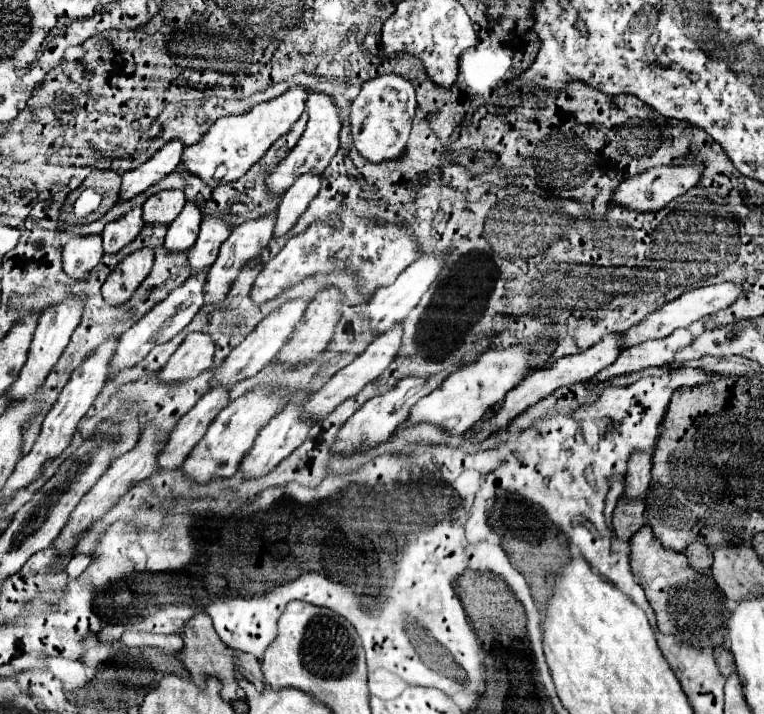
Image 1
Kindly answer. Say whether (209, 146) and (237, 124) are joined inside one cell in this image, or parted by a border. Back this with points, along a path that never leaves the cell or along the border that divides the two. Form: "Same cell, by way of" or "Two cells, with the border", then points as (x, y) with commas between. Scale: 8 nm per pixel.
Same cell, by way of (223, 132)

